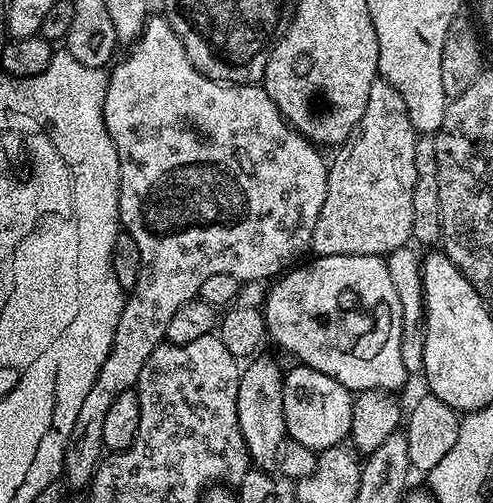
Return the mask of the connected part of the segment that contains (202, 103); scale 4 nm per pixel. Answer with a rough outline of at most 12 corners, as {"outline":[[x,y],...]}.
{"outline":[[163,16],[103,119],[141,252],[73,420],[68,487],[209,276],[310,251],[328,159]]}

